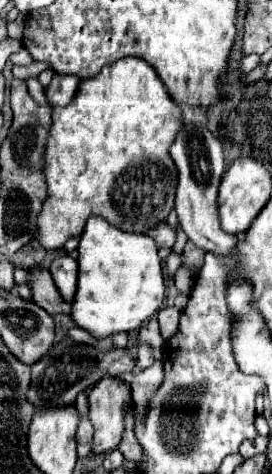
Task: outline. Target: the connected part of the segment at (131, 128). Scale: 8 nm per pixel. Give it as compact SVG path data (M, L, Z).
M138 57L118 59L110 67L102 67L98 75L80 81L74 99L66 107L52 109L52 127L46 139L42 167L48 195L38 215L38 243L44 249L60 249L72 235L82 233L92 215L130 233L146 233L158 223L164 223L176 197L178 171L168 155L168 147L178 127L182 127L178 105L168 95L156 71Z

